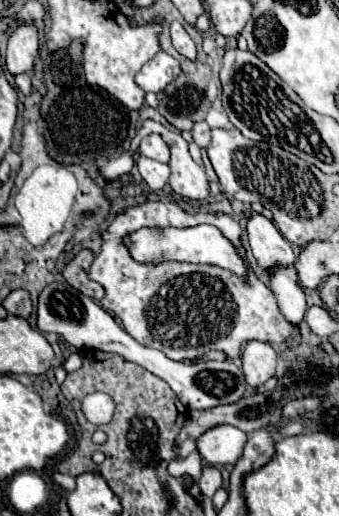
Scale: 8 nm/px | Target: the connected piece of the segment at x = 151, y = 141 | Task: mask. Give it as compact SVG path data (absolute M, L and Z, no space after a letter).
M148 135L142 141L142 145L140 145L140 155L150 157L150 159L156 159L156 161L162 161L162 163L168 163L170 161L170 149L162 141L160 135Z

